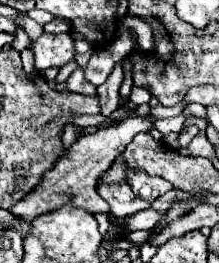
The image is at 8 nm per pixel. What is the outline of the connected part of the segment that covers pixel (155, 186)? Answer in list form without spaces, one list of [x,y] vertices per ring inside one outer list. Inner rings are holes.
[[[132,171],[128,173],[128,185],[132,187],[134,195],[144,201],[154,201],[156,197],[172,191],[172,183],[168,183],[166,179],[160,179],[160,177],[154,177],[154,175],[148,175],[148,173],[142,173],[142,171]]]

